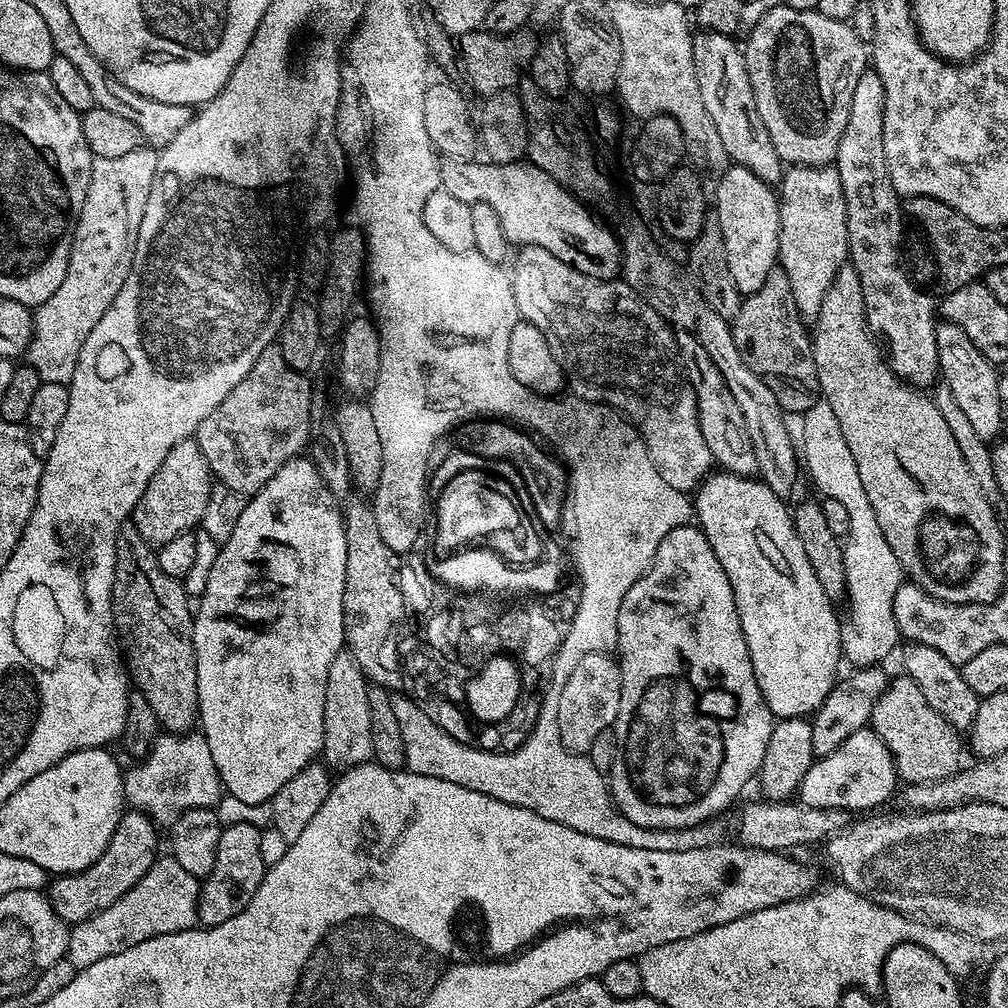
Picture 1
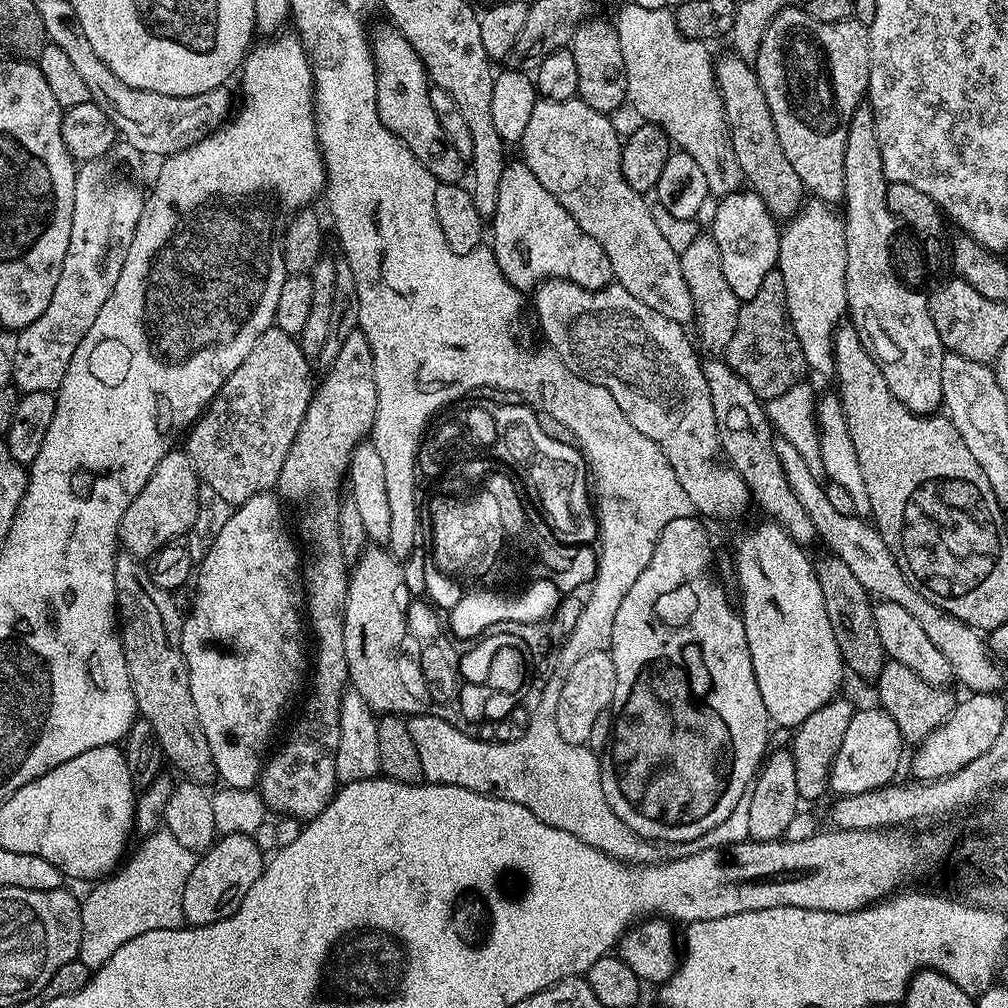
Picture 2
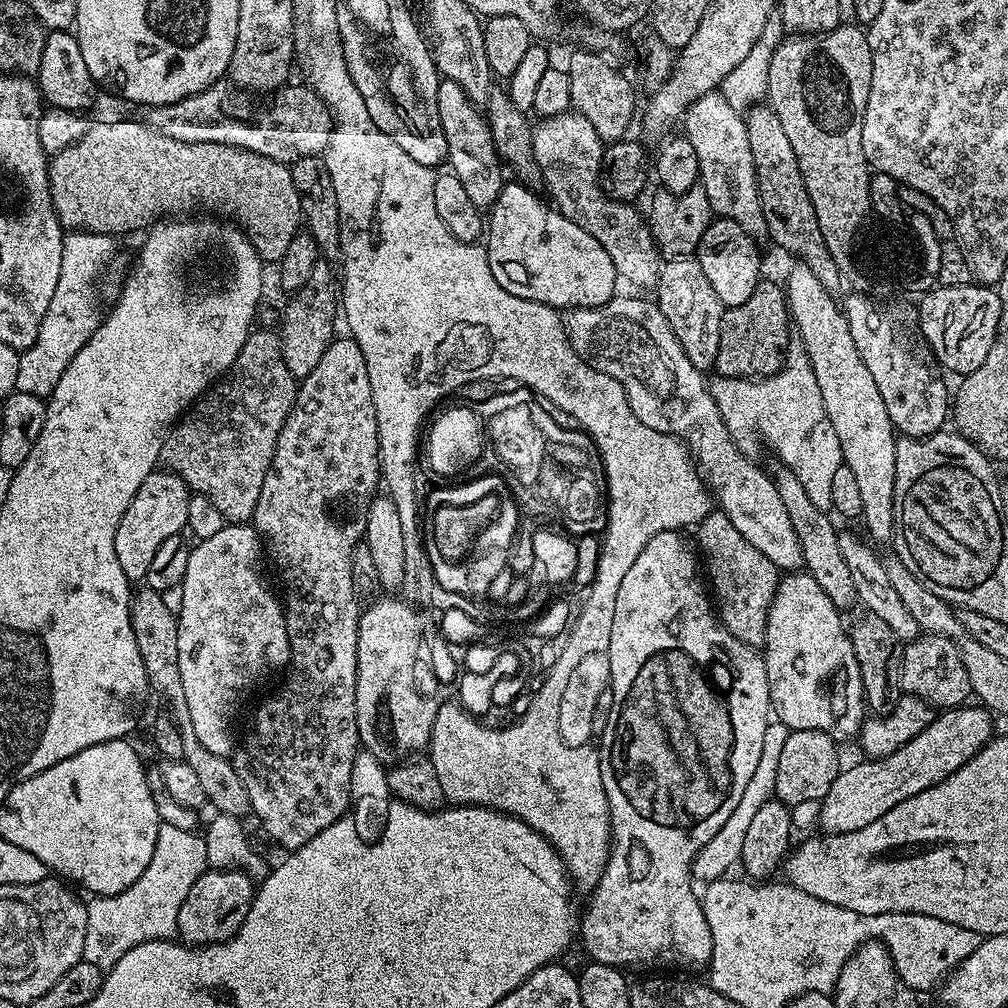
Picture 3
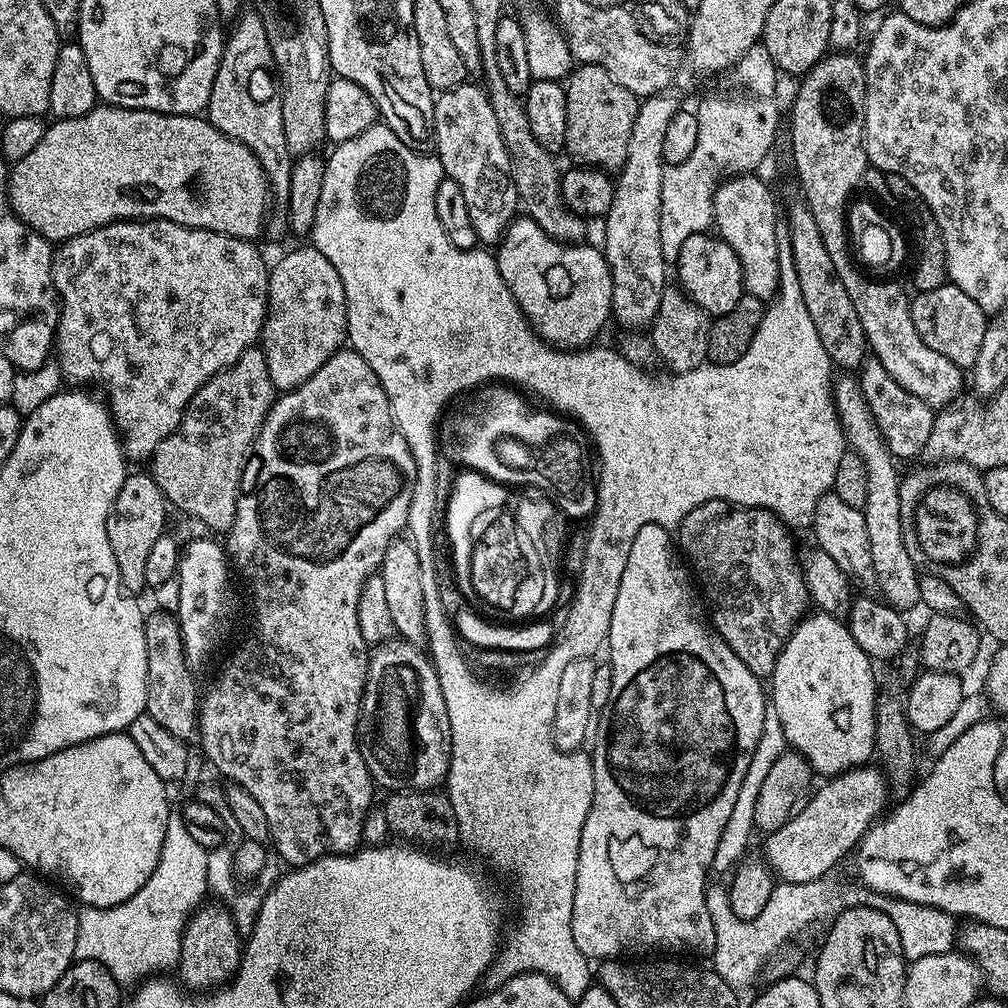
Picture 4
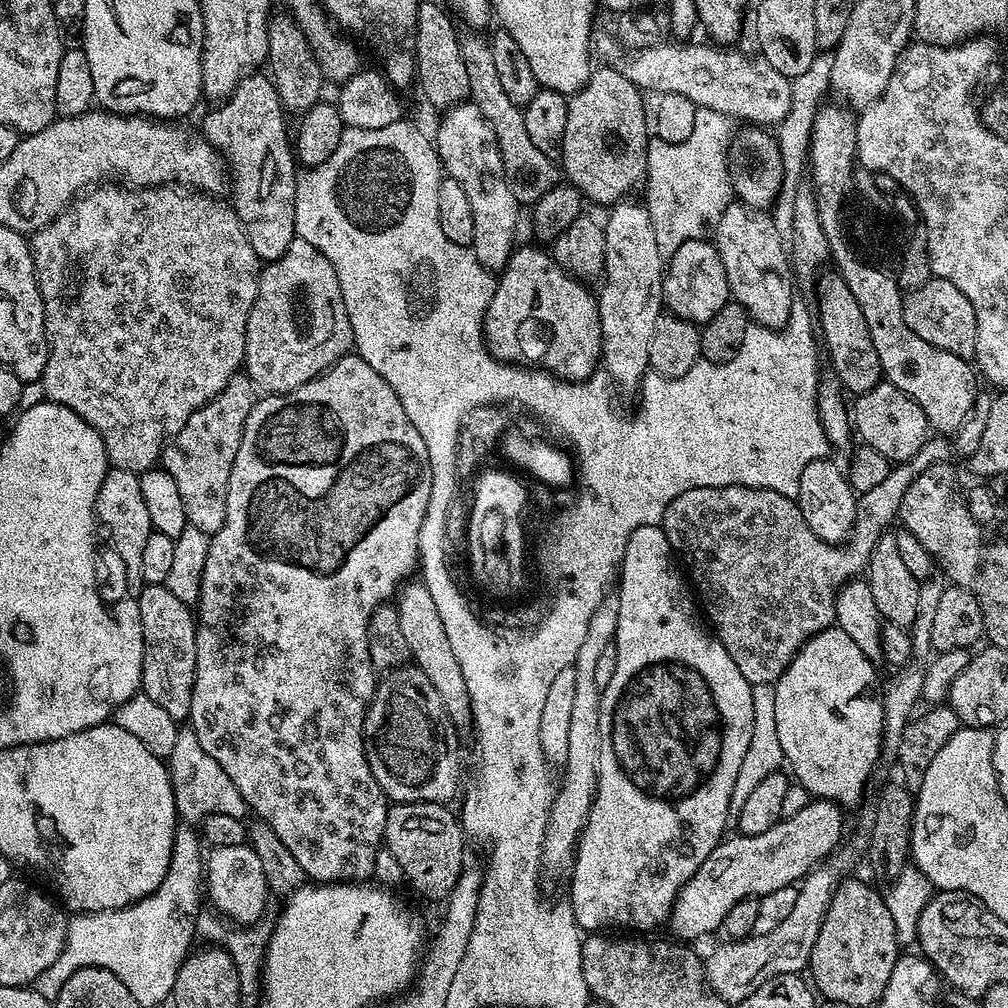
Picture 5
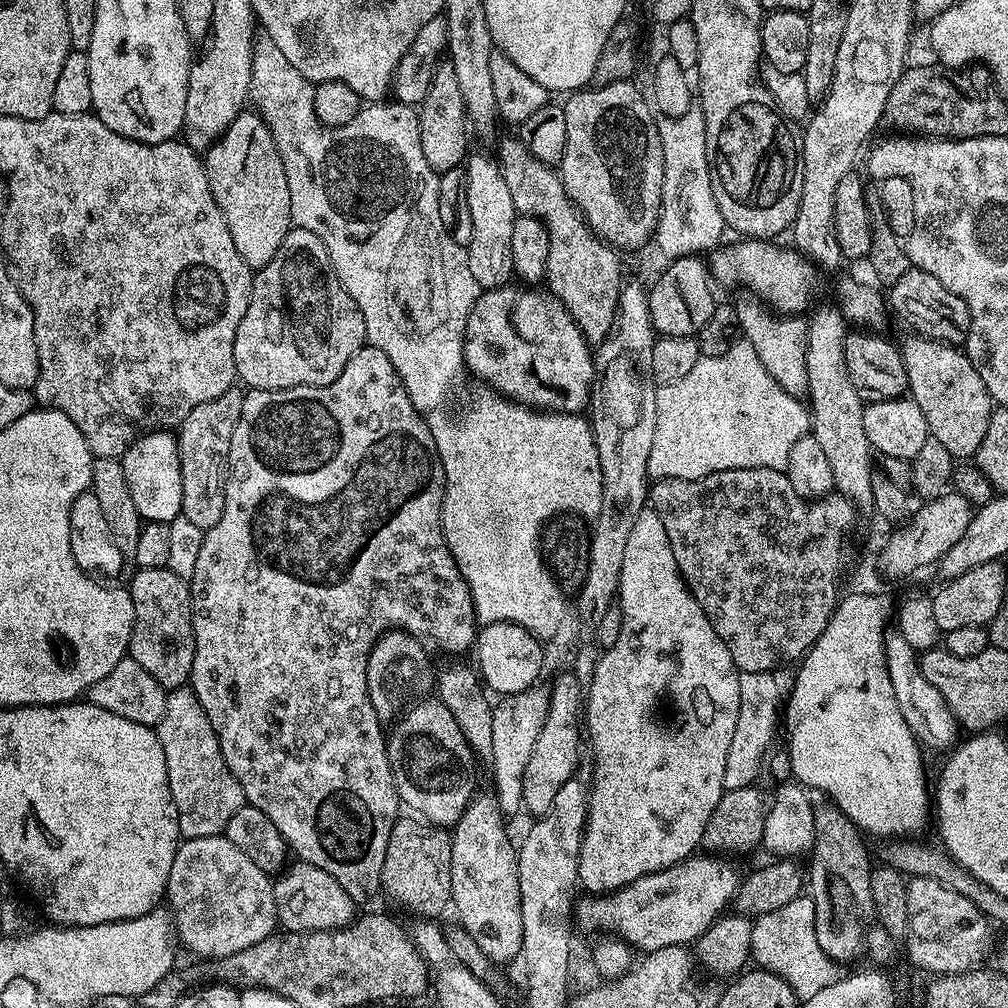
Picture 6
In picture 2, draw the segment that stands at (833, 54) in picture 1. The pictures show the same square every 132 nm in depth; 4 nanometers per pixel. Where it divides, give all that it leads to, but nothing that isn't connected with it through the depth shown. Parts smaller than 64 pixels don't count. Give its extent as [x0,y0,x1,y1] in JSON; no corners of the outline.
[754,6,872,206]

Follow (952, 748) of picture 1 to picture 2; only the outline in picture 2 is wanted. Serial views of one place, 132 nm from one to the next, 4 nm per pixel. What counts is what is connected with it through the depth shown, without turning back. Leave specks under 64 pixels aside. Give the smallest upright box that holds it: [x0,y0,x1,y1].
[874,660,958,746]

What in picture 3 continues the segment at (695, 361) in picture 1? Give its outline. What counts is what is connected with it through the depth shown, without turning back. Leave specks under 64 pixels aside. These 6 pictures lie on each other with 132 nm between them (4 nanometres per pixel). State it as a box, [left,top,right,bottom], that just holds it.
[770,466,857,610]

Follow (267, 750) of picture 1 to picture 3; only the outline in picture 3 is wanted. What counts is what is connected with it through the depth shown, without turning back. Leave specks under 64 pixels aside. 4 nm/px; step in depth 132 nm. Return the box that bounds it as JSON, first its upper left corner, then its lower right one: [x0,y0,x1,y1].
[176,523,292,757]

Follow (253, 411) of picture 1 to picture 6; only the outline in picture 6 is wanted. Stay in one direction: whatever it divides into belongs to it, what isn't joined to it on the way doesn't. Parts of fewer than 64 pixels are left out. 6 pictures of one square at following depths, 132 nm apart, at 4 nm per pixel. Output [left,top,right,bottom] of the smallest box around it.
[175,388,244,530]

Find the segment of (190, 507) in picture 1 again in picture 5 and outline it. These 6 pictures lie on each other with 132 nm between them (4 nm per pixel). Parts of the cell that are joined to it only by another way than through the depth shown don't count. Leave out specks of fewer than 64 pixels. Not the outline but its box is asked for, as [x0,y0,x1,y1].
[96,467,153,590]

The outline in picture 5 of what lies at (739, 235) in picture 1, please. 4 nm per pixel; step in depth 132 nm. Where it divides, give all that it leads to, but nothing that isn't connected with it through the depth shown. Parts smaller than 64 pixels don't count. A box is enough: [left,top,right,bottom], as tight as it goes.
[664,239,729,326]

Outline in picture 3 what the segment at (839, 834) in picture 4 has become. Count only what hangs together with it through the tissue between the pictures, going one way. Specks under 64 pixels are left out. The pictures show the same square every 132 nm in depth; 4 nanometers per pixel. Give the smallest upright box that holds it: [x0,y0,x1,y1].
[819,706,994,834]

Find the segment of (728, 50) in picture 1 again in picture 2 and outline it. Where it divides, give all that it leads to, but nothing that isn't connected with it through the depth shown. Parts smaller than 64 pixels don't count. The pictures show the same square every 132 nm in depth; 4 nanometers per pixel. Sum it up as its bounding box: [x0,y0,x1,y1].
[714,54,806,222]

